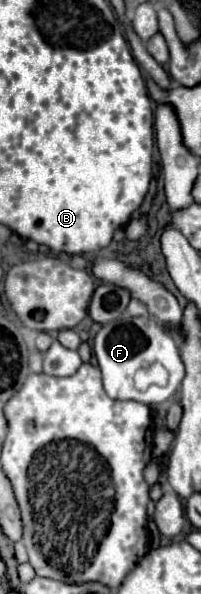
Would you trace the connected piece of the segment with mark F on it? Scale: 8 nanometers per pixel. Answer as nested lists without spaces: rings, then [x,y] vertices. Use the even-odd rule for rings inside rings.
[[[125,316],[121,320],[101,326],[101,330],[95,334],[95,340],[93,340],[93,352],[97,358],[99,370],[103,374],[105,392],[115,400],[161,404],[161,402],[167,402],[177,392],[181,380],[185,378],[185,366],[179,356],[179,348],[173,334],[161,322],[155,322],[151,316],[139,316],[139,318]],[[153,362],[159,362],[169,370],[169,384],[165,388],[149,386],[145,392],[139,392],[133,386],[133,376],[137,370],[149,368]]]

